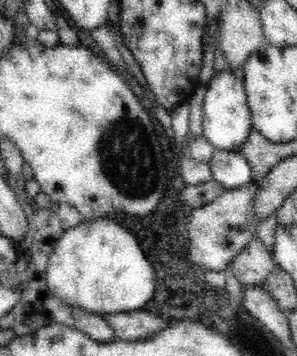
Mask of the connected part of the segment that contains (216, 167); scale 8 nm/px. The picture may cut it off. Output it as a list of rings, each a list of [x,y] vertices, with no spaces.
[[[215,148],[209,164],[213,181],[227,190],[239,188],[252,182],[251,167],[239,152]]]

